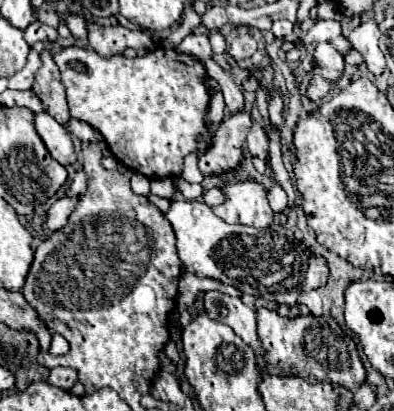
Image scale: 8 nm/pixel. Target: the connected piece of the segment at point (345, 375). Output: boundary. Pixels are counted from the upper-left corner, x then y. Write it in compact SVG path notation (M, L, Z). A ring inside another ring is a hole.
M262 307L256 313L258 337L265 349L265 361L271 373L291 373L307 381L329 381L343 385L351 391L359 389L365 381L365 367L359 359L357 347L349 335L341 331L335 319L325 317L281 317L275 311Z

